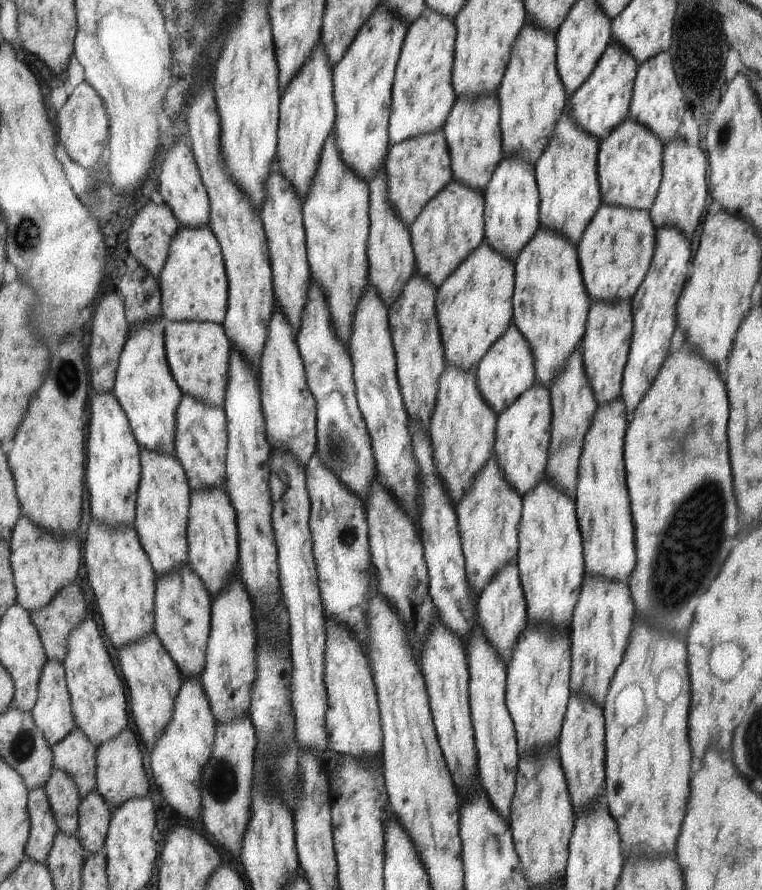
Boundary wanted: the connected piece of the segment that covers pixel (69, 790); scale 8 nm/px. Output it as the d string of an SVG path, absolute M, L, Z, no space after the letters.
M55 767L52 772L50 781L45 786L51 810L60 830L66 835L77 836L83 799L78 791L78 784L64 770Z

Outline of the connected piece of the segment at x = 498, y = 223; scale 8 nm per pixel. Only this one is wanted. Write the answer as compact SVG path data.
M520 157L504 158L486 188L486 243L512 263L540 231L542 203L536 168Z

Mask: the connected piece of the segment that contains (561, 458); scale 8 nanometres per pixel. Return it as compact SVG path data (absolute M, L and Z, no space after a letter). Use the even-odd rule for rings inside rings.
M581 348L574 352L566 368L553 387L550 388L554 421L552 424L552 441L550 444L550 462L546 468L548 480L562 493L577 500L580 462L586 444L586 436L594 424L599 404L590 385L588 374L583 364Z

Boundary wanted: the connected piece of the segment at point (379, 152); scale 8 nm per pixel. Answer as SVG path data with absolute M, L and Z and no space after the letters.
M383 4L355 37L350 50L333 69L336 145L346 165L369 185L386 164L390 150L390 114L396 68L409 30Z

